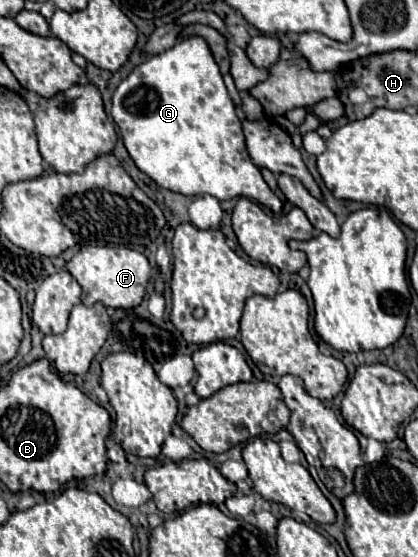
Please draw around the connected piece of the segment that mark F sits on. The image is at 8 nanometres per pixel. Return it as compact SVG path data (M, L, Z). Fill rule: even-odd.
M122 245L120 247L84 247L70 259L66 269L80 283L82 303L86 307L92 307L94 303L102 303L104 307L112 307L112 309L134 309L140 305L150 277L148 259L142 253Z

